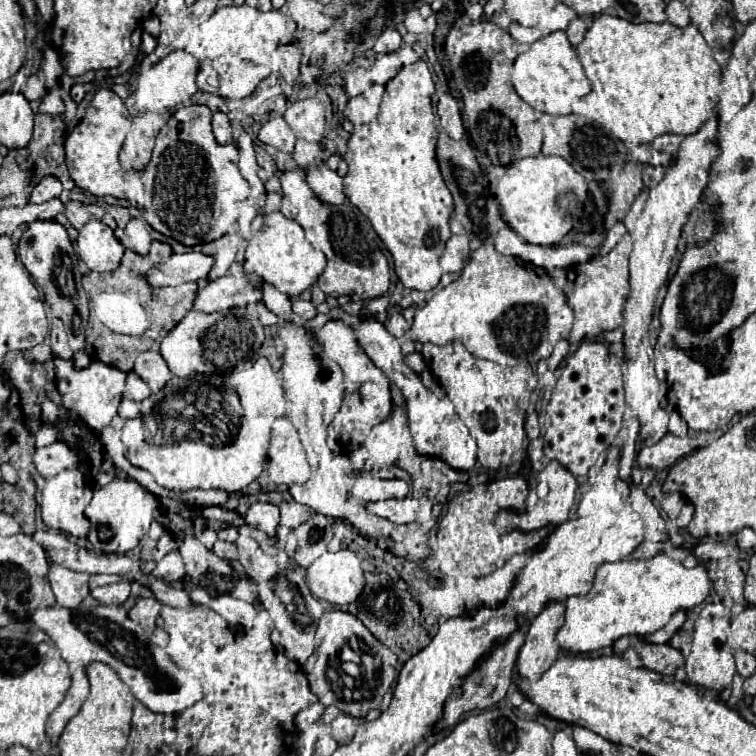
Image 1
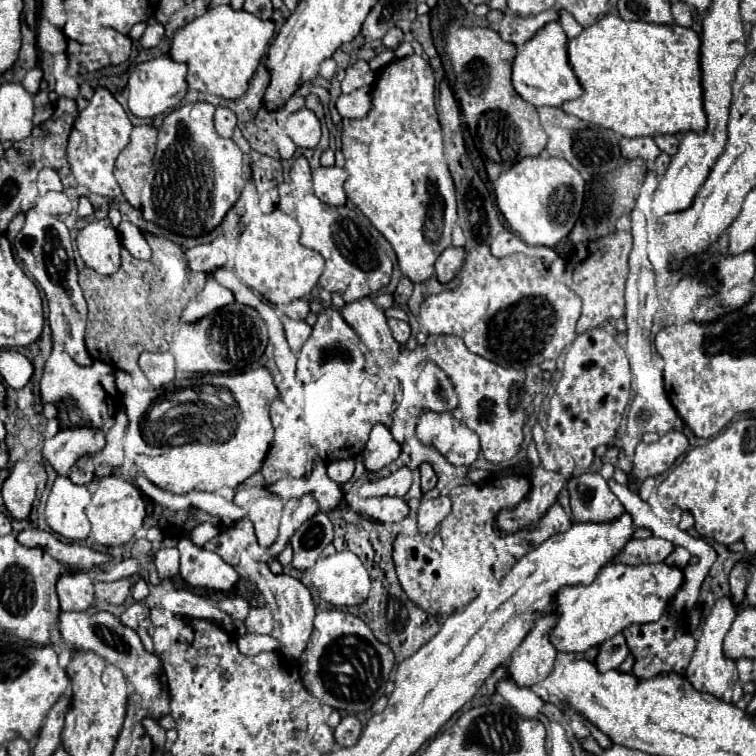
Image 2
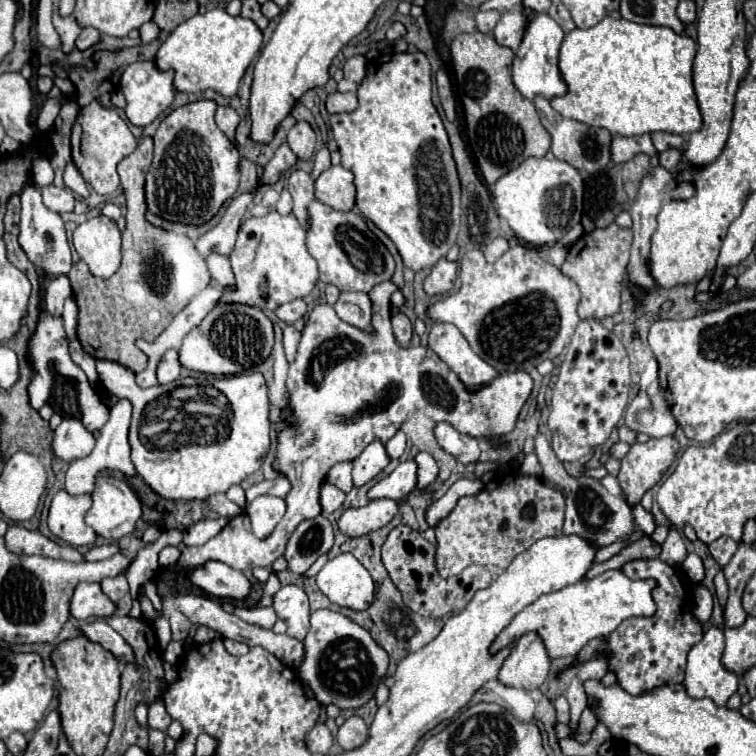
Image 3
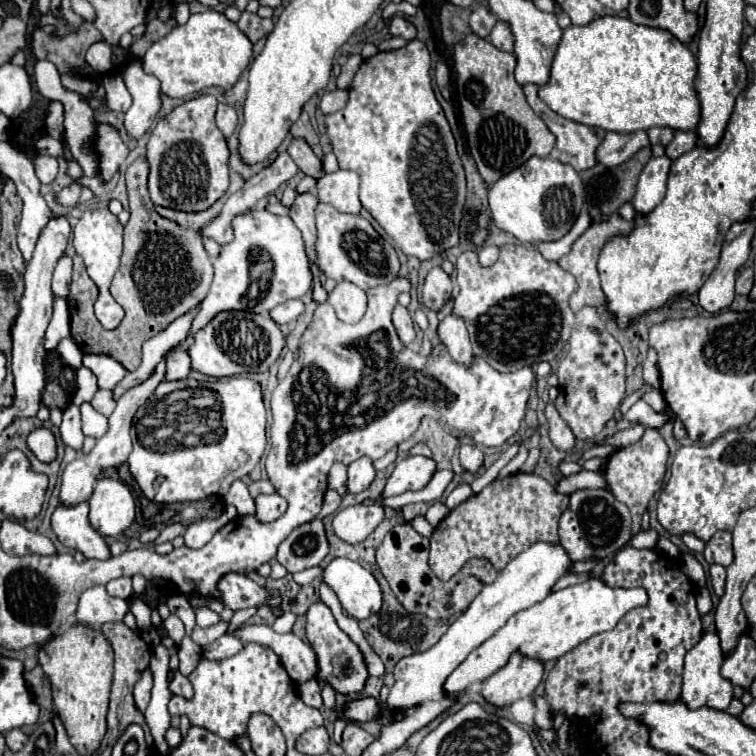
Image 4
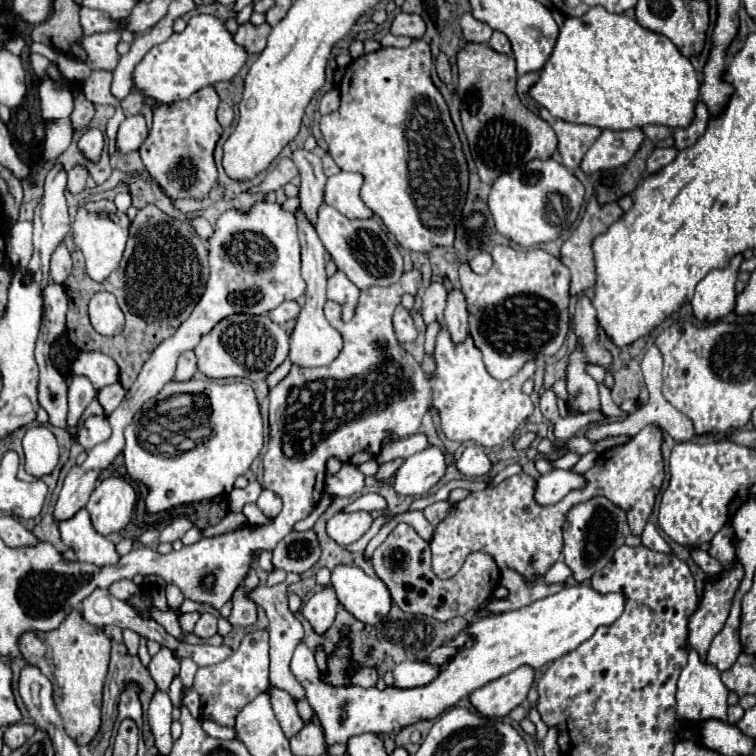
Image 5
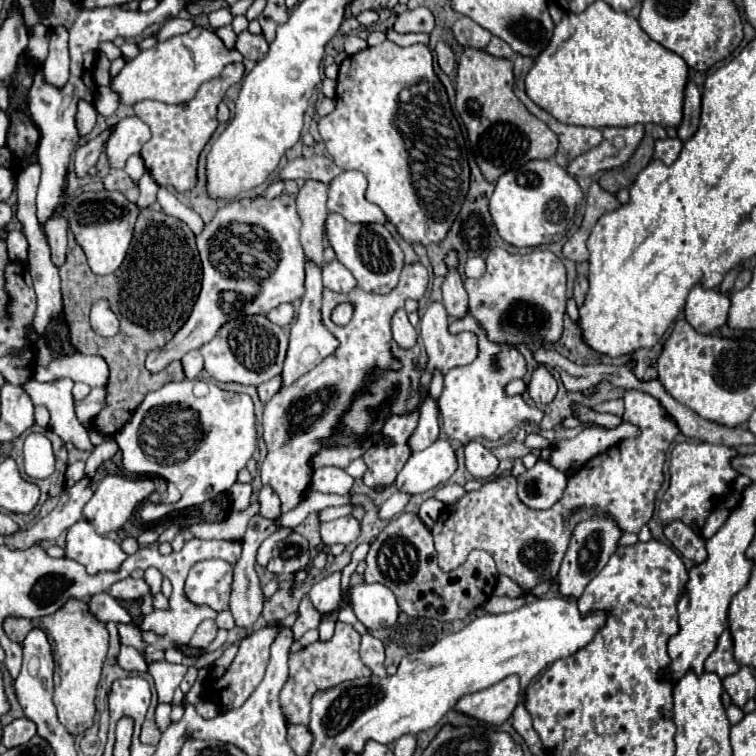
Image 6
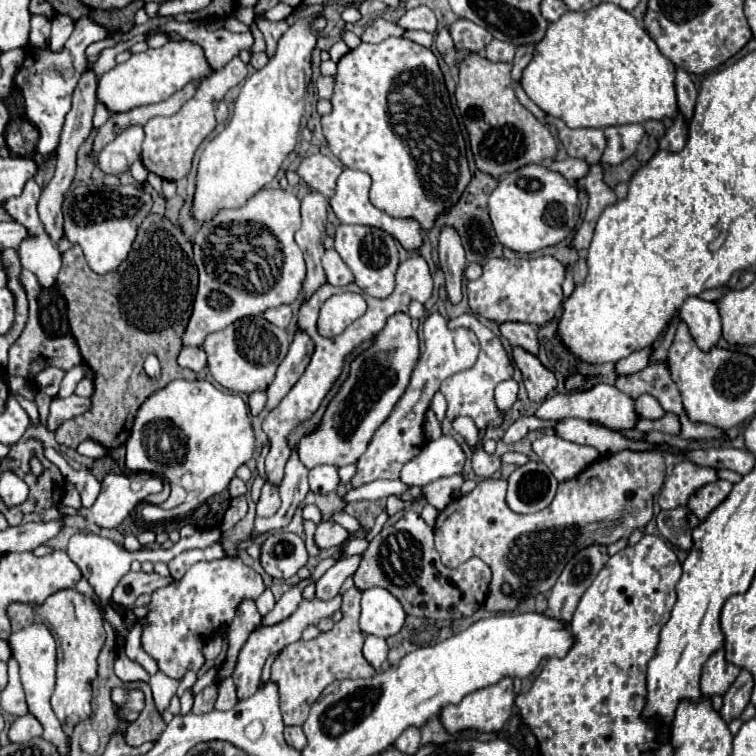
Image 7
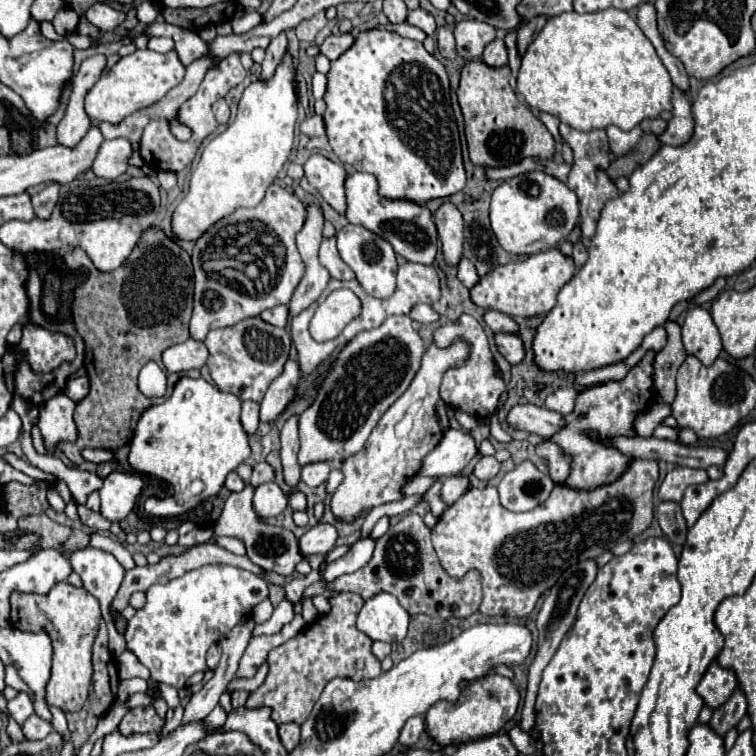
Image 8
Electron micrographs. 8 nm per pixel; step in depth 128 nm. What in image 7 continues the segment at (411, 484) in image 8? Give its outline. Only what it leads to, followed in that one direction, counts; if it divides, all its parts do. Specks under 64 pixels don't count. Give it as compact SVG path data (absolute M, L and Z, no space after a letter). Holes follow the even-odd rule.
M374 480L370 484L364 484L360 488L350 490L344 496L344 502L352 502L352 500L378 500L378 498L386 498L390 494L404 494L408 490L408 486L402 480Z

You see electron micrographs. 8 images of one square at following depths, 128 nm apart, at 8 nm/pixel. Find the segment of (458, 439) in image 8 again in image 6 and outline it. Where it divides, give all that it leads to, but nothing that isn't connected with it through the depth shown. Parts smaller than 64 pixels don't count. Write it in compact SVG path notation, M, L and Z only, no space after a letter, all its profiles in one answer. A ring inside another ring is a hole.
M436 440L422 452L414 452L398 472L396 488L408 494L422 494L444 484L458 468L456 452L448 440Z

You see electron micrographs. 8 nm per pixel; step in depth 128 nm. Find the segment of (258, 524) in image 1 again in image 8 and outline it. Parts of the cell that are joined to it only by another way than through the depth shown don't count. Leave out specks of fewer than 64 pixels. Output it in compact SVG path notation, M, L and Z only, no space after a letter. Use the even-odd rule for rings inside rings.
M276 482L260 484L256 488L256 492L254 492L254 508L262 518L282 514L286 506L288 506L288 500L286 500L282 488Z

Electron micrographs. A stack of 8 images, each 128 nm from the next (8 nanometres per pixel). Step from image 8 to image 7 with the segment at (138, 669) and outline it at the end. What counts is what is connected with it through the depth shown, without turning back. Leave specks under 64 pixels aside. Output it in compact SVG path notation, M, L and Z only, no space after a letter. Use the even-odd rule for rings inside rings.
M134 626L130 632L128 632L128 636L126 636L126 646L124 646L124 652L126 652L126 656L130 658L130 660L134 660L134 662L138 662L150 676L152 674L156 674L158 672L158 668L156 668L156 662L140 648L140 626Z

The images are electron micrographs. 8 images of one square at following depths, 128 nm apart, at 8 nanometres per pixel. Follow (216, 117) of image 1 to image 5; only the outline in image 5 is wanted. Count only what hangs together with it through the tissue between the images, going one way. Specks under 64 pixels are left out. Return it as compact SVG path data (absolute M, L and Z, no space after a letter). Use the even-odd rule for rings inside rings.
M220 102L220 106L218 106L218 122L222 124L222 128L228 128L232 124L232 120L234 120L232 108L226 102Z

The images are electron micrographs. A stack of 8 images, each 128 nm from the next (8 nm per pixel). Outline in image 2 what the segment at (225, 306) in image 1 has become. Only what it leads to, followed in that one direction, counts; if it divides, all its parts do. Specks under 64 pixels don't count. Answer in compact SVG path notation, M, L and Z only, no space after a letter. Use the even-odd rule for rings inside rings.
M208 276L204 290L192 300L188 302L188 306L182 310L182 324L194 324L200 318L204 318L206 314L214 312L216 308L222 308L226 304L230 304L234 300L232 292L224 286L220 286L212 276Z

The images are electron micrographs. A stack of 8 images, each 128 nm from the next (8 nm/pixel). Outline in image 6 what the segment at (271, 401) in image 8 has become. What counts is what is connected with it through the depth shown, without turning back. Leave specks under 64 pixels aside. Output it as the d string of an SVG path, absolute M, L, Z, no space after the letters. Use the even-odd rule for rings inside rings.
M306 262L306 294L302 296L300 308L298 308L296 318L292 322L290 346L288 346L288 354L286 354L284 370L282 370L282 388L294 384L300 376L310 372L316 364L320 364L320 360L324 360L324 356L330 356L338 346L338 340L324 328L324 324L320 320L320 306L322 306L322 276L320 276L320 268L314 266L312 262Z

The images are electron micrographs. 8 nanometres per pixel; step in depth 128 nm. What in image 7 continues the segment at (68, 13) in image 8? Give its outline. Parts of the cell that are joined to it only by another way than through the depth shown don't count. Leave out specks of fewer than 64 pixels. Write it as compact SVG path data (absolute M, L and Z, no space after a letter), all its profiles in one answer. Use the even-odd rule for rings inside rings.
M56 14L52 18L52 38L50 38L50 48L52 50L60 50L64 48L64 42L68 40L68 36L74 30L74 20L66 14Z

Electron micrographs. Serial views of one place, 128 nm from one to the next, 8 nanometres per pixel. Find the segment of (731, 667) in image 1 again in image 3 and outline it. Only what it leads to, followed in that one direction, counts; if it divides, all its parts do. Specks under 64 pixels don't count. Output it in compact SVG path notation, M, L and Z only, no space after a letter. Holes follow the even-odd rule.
M722 572L716 574L716 578L714 578L714 586L716 586L716 596L718 596L720 604L724 606L724 604L726 604L726 598L728 598L728 584L726 584L726 578L724 578ZM710 628L704 634L704 638L696 646L692 646L692 650L688 652L688 666L686 666L686 680L684 680L688 696L710 698L718 706L726 706L728 698L736 692L736 678L738 676L728 672L722 666L722 662L720 662L722 652L724 652L724 632L720 628Z

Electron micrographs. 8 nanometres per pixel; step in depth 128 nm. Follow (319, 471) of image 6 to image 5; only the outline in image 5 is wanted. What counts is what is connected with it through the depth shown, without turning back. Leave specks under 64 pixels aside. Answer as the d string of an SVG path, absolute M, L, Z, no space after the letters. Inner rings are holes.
M346 464L340 468L338 474L326 476L324 492L332 496L354 496L364 490L364 474L358 472L356 466Z

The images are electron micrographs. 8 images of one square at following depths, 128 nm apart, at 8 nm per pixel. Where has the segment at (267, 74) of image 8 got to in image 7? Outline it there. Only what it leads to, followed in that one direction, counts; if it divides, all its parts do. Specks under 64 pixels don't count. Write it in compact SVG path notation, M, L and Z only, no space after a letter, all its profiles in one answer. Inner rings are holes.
M256 20L260 32L264 34L266 38L266 54L272 58L276 54L276 46L278 46L278 40L284 36L284 32L288 30L288 24L286 20L280 20L280 22L268 22L268 20Z

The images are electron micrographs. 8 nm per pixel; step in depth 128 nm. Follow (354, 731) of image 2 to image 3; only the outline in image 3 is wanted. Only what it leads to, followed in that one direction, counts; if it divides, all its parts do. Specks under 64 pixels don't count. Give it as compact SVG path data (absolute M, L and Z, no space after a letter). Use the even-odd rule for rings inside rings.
M352 716L340 726L336 740L344 750L354 750L368 740L368 726L360 716Z

